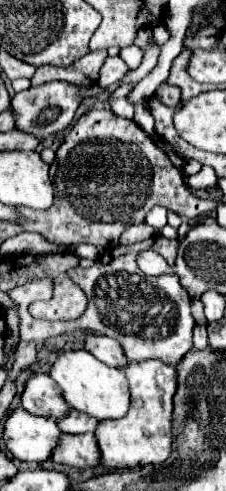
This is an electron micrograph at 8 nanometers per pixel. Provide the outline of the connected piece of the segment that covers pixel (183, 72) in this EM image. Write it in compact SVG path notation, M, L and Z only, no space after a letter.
M185 48L181 54L173 60L173 66L171 66L171 72L169 72L169 78L167 82L181 88L183 96L193 96L193 78L187 76L187 65L191 57L191 48Z

